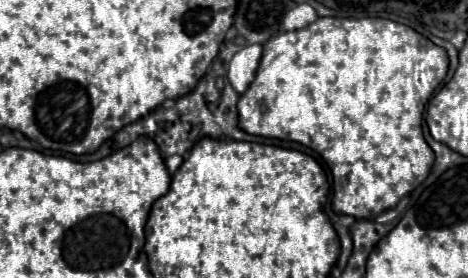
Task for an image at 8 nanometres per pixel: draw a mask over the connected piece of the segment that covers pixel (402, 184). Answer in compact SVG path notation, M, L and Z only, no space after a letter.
M319 18L307 28L299 28L293 32L283 32L279 36L273 36L265 42L263 58L257 68L257 76L247 88L247 92L239 98L239 128L265 138L281 138L281 140L293 140L307 148L313 148L331 168L335 188L333 188L333 210L339 214L349 214L357 220L375 220L381 212L393 208L405 194L409 194L417 184L421 184L427 174L431 172L431 166L435 162L433 150L427 146L421 130L423 122L423 106L433 96L435 88L443 82L447 76L447 52L439 46L435 46L431 40L427 40L423 34L415 32L413 28L405 24L397 24L387 18Z

